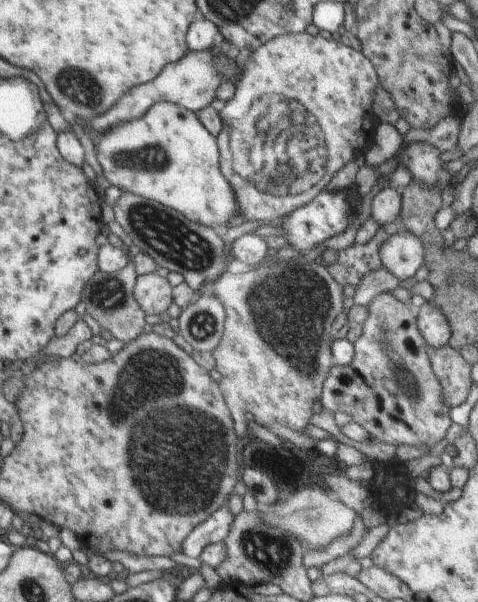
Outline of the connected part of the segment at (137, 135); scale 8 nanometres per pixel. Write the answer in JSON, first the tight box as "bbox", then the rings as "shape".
{"bbox":[95,101,242,231],"shape":[[[158,101],[144,116],[124,121],[119,130],[104,133],[95,144],[98,164],[111,185],[165,204],[217,231],[242,223],[236,195],[219,167],[217,137],[204,128],[195,112],[178,103]]]}

